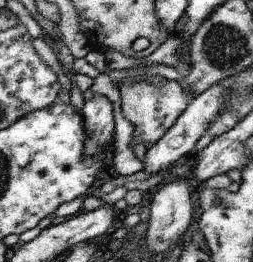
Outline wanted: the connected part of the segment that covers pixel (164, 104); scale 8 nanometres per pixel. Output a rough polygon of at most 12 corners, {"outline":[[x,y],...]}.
{"outline":[[126,81],[121,115],[133,124],[129,147],[159,140],[191,101],[190,92]]}

